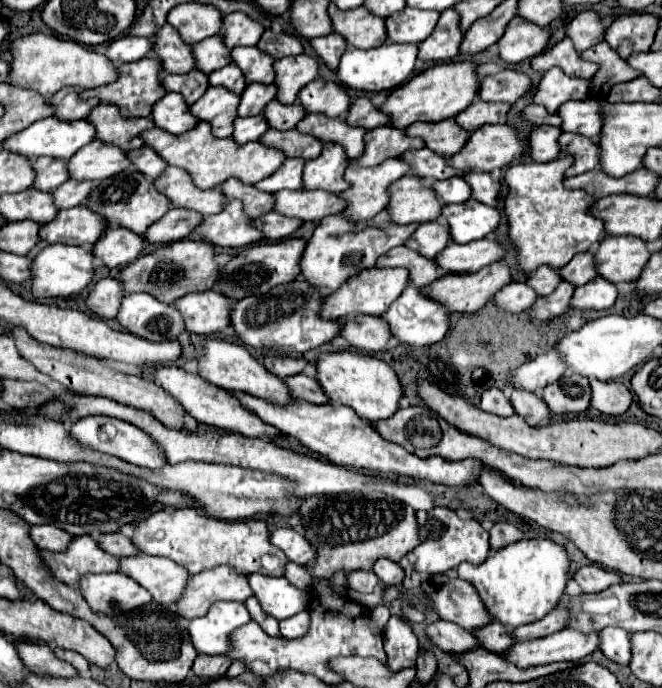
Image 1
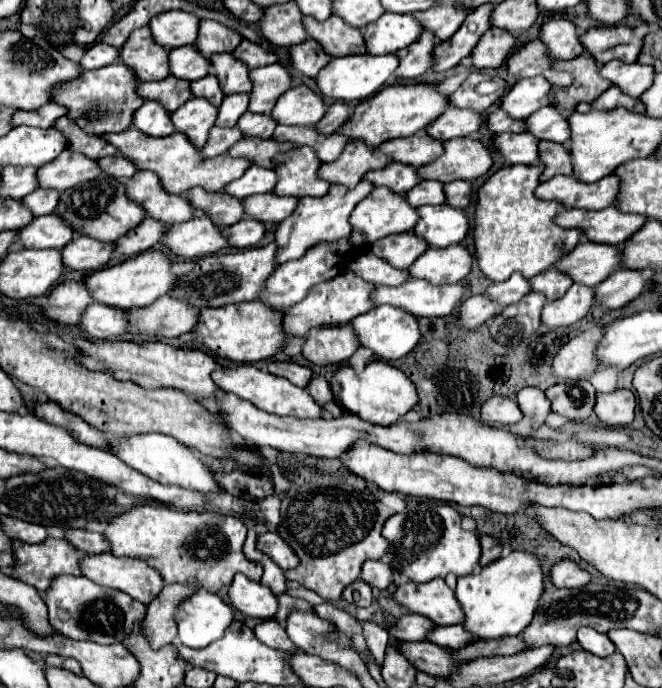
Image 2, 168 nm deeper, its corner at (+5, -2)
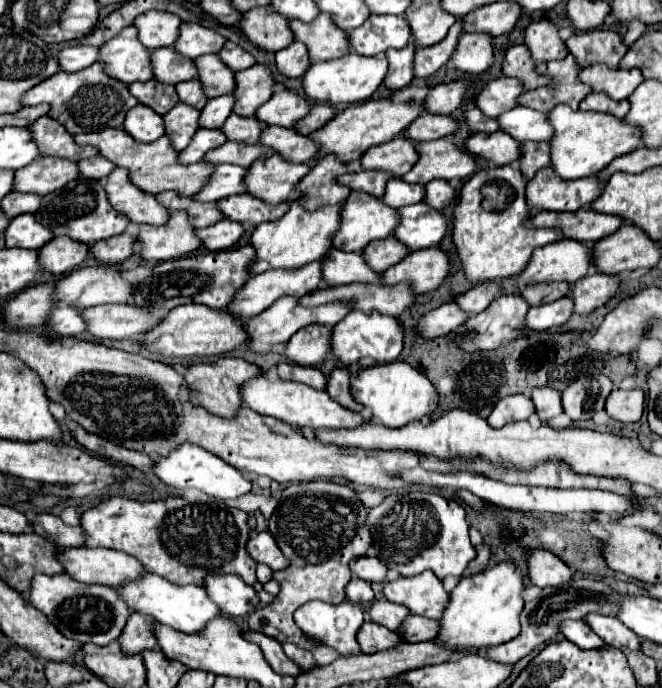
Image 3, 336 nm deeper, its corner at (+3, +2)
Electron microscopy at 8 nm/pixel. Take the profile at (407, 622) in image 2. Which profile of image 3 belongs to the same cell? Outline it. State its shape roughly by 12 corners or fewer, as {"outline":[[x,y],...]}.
{"outline":[[392,602],[370,606],[372,622],[400,630],[410,616],[406,606]]}

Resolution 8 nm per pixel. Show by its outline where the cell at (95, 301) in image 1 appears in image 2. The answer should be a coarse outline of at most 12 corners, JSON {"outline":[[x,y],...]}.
{"outline":[[64,280],[40,308],[52,322],[74,326],[88,304],[80,282]]}

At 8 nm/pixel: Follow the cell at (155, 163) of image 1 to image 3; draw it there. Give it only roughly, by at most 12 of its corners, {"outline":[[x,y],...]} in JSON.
{"outline":[[106,158],[78,162],[82,176],[100,180],[116,166]]}

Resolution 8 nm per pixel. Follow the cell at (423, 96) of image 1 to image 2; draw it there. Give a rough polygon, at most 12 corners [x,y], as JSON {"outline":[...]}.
{"outline":[[396,84],[360,102],[338,134],[376,148],[448,108],[434,84]]}

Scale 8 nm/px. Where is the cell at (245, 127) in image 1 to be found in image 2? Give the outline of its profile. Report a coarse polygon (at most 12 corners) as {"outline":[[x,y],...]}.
{"outline":[[214,126],[200,150],[204,158],[228,152],[242,132]]}

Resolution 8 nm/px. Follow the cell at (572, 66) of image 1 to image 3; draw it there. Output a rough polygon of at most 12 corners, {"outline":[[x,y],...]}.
{"outline":[[526,44],[508,48],[502,72],[526,90],[550,84],[536,72]]}

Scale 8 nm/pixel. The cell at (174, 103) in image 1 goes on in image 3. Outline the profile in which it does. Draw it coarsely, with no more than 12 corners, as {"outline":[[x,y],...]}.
{"outline":[[134,106],[124,130],[138,142],[166,134],[162,116]]}

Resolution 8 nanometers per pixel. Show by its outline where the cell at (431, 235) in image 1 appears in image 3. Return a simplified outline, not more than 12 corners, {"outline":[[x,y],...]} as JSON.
{"outline":[[394,238],[370,242],[362,254],[372,270],[386,272],[410,250]]}

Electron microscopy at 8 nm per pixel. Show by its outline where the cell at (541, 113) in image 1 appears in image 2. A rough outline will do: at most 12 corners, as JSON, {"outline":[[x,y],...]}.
{"outline":[[502,110],[488,116],[486,126],[494,134],[524,132],[522,120],[508,118]]}

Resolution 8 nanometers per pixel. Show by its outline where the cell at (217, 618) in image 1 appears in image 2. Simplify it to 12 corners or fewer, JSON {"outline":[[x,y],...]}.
{"outline":[[198,588],[174,614],[178,638],[204,648],[224,636],[234,610]]}

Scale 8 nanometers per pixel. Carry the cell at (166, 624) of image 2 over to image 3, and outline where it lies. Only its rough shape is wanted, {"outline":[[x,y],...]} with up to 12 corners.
{"outline":[[130,614],[118,638],[126,654],[156,648],[154,618]]}

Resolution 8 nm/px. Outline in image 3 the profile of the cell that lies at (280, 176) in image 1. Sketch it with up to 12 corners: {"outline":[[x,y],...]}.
{"outline":[[218,164],[194,198],[216,202],[246,192],[248,168]]}

